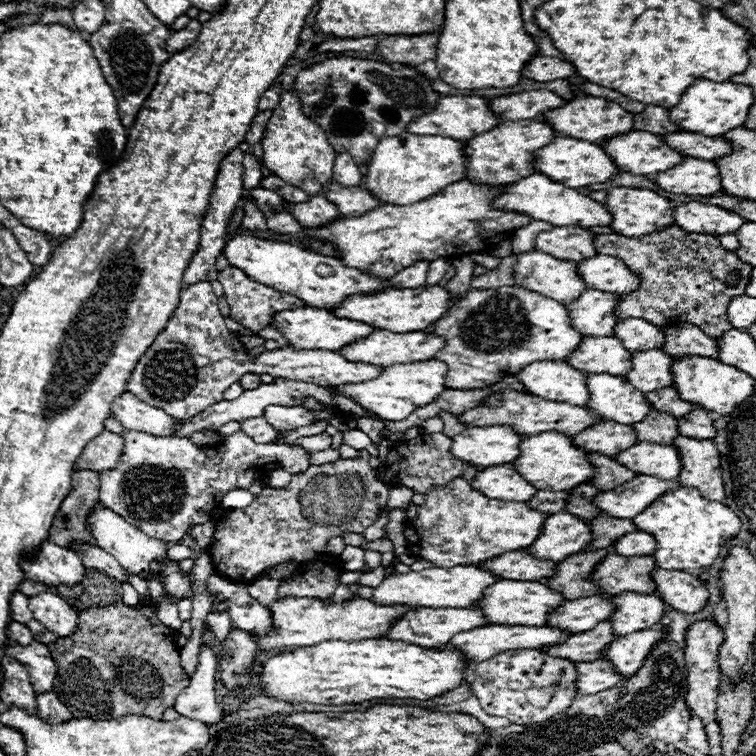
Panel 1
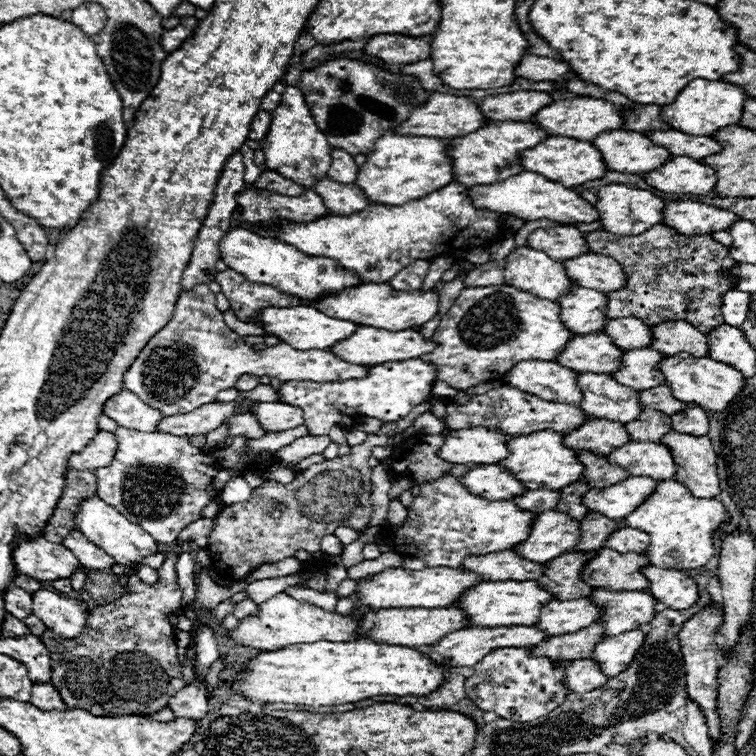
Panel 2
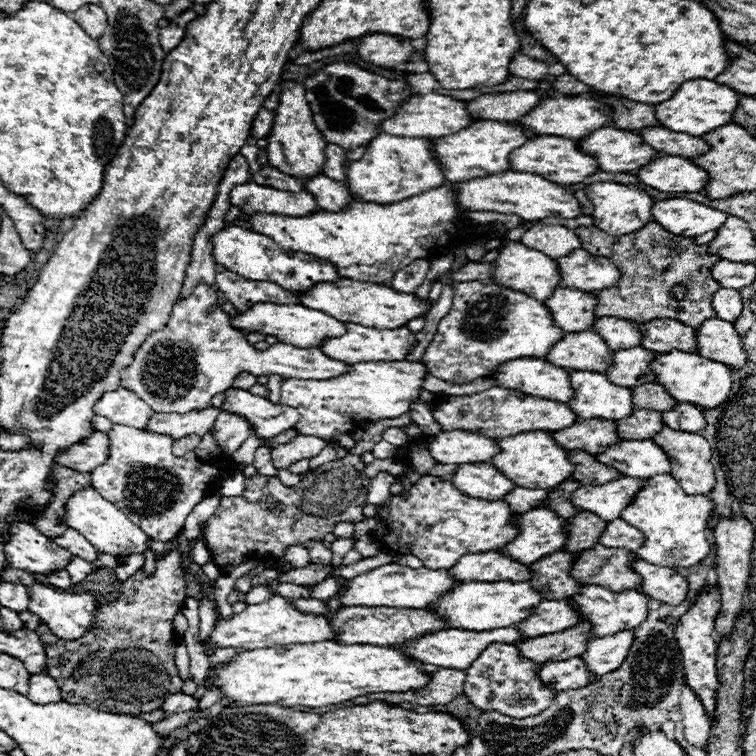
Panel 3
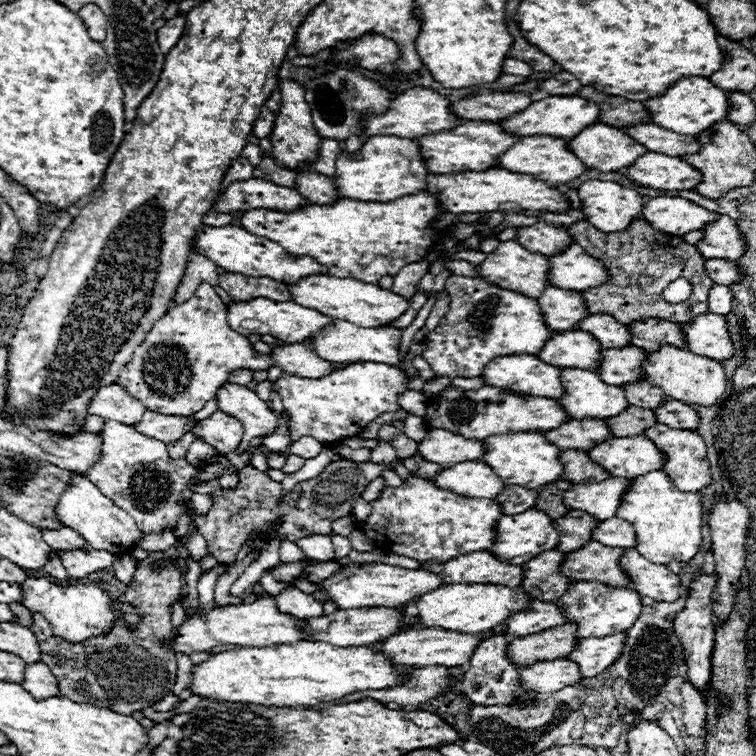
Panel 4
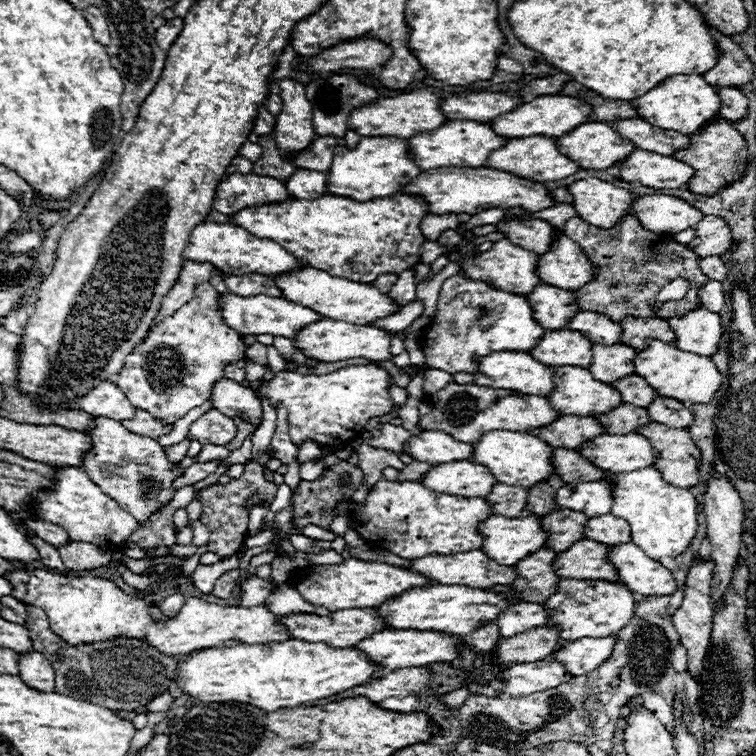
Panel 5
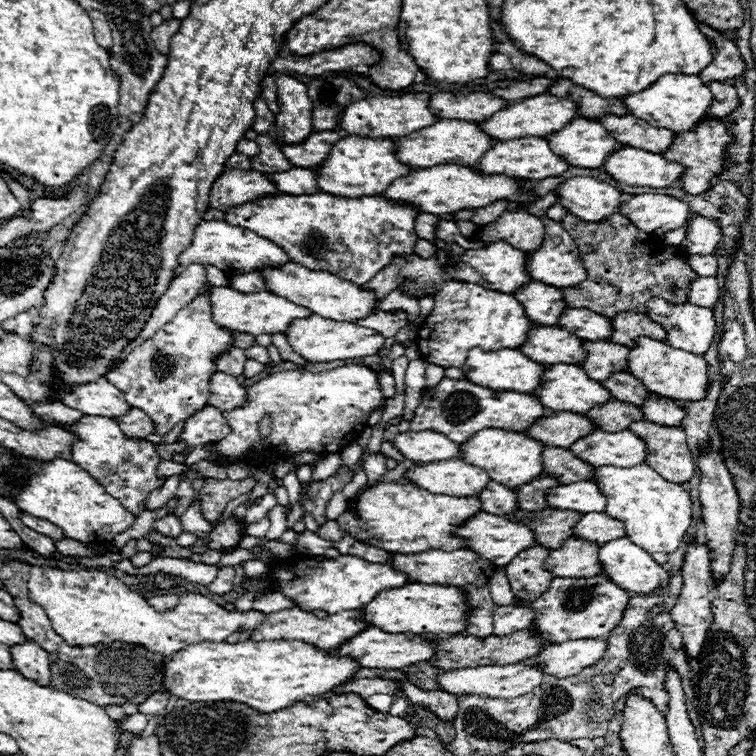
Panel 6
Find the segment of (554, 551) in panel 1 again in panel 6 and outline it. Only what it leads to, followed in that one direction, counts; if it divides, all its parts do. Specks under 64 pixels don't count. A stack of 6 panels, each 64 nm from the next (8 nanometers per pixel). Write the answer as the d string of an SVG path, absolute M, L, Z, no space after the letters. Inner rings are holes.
M478 512L468 522L464 522L460 528L456 528L456 536L464 538L468 542L468 550L494 562L496 566L510 564L518 552L522 552L528 546L534 546L534 534L528 526L514 524L512 520L508 520L504 516L494 516L494 514L486 514L486 512Z

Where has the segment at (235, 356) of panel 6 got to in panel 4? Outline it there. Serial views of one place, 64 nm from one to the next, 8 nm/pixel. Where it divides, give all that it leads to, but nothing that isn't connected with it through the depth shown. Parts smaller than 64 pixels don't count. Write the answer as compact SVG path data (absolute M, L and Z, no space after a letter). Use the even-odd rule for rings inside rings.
M240 368L240 370L234 370L228 378L228 382L234 382L234 384L242 384L246 386L248 382L252 382L252 372L246 370L246 368Z

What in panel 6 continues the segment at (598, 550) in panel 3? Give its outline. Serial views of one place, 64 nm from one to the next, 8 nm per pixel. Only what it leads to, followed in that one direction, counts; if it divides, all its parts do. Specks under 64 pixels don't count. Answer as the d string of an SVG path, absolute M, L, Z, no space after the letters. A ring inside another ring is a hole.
M566 540L558 550L550 550L544 566L552 576L576 578L576 576L594 576L602 574L598 562L598 544L586 540Z

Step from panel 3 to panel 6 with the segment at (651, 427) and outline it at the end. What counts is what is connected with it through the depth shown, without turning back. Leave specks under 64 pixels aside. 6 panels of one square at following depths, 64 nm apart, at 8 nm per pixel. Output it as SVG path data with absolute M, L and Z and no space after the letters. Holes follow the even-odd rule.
M616 400L608 402L608 404L594 406L584 416L588 420L592 420L592 424L596 424L596 428L606 430L606 432L622 432L622 430L628 430L630 422L636 422L636 420L642 420L644 418L640 408L636 408L632 404L620 404Z

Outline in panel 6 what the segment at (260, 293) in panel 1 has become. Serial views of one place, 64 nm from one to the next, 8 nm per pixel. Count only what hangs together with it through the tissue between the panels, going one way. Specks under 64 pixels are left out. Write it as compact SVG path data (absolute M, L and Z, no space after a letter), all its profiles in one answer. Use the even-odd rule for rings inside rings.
M258 272L232 276L232 288L234 288L234 286L236 286L236 290L242 290L242 292L260 292L260 290L268 290L268 288L264 288L262 276L260 276Z

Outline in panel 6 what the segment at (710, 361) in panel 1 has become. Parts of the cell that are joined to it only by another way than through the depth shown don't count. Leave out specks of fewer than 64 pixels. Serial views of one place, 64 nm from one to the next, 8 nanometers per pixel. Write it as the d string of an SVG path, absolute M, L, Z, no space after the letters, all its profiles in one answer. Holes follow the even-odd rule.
M638 338L636 346L628 352L628 372L636 378L640 378L642 384L650 392L656 392L660 396L672 396L674 400L694 402L702 400L706 394L706 382L708 382L708 364L702 356L696 356L692 352L672 348L666 342L652 340L652 338Z

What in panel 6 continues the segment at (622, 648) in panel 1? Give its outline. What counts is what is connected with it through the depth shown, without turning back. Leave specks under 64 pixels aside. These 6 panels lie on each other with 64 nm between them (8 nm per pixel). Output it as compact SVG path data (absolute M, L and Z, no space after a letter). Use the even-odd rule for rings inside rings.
M568 640L548 644L544 652L532 658L532 666L544 666L544 676L574 676L586 666L600 660L606 650L606 640Z

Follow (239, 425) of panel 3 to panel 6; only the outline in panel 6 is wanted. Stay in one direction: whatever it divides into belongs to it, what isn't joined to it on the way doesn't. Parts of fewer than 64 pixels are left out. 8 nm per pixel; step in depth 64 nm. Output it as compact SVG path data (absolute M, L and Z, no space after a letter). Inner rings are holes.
M208 406L186 420L180 442L186 442L186 450L192 450L200 444L208 444L210 440L222 440L228 432L230 428L222 412L214 406Z

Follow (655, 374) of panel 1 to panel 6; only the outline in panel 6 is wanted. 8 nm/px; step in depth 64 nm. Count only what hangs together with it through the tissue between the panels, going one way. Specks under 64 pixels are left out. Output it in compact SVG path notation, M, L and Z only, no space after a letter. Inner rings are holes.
M584 340L582 342L584 350L586 350L586 360L584 364L580 364L584 368L584 372L588 372L588 376L592 380L606 380L608 376L612 376L614 372L622 372L626 370L626 358L628 358L628 348L620 346L620 344L612 344L612 342L604 342L604 340Z

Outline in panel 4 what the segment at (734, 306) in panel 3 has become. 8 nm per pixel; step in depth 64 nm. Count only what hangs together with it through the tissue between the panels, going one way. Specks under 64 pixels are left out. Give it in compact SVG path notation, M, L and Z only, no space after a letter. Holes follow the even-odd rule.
M714 284L708 292L708 310L712 314L726 314L732 306L732 294L730 294L730 288L728 286L720 286L720 284Z

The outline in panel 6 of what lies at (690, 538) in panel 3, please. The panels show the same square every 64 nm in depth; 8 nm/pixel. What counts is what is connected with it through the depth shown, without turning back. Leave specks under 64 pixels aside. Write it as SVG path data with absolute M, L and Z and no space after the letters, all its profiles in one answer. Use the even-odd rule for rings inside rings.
M638 464L632 468L616 468L616 466L598 466L594 472L594 482L600 492L606 496L608 504L604 514L614 520L624 522L626 538L646 552L674 552L686 530L692 522L692 502L690 494L682 490L678 484L664 480L654 468L648 464Z

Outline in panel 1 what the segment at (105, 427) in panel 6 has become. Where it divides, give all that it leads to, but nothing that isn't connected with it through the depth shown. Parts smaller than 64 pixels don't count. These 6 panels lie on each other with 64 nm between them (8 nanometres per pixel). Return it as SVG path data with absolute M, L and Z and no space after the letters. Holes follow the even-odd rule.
M124 430L124 448L120 454L120 462L112 470L98 472L100 474L100 502L114 512L120 512L124 520L130 524L136 524L142 532L148 532L148 536L156 536L162 542L178 542L184 538L190 524L202 524L210 520L210 512L218 508L222 496L232 488L250 488L252 480L266 478L272 470L286 470L290 474L300 474L308 470L308 458L300 446L288 446L288 444L256 444L250 436L236 432L222 440L216 448L198 448L188 438L176 438L176 436L154 436L146 432L134 432Z

